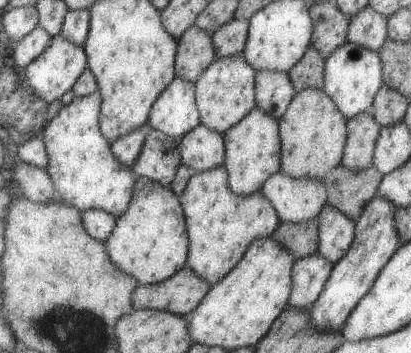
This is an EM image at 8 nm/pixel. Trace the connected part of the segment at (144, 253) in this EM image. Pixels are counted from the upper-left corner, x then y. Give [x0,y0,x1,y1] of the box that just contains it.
[105,176,189,284]

